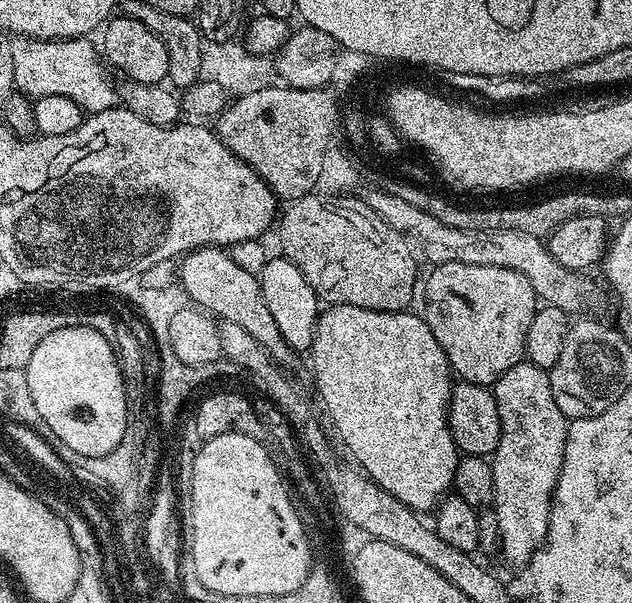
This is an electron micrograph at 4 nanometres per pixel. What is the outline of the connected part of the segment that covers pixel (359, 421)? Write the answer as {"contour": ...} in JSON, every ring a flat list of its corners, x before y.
{"contour":[[329,305,316,321,316,331,310,357,312,357,312,374,316,377,316,390,320,393,320,398,324,401,324,410,328,413,328,418,332,421,332,426,336,429,338,437,344,441,344,446,349,450,351,461,359,467,369,479,381,486,388,493,389,499,399,501,399,505,409,506,417,512,435,511,436,507,444,497,452,490,454,472,458,468,458,460,461,453,456,449,454,436,448,427,448,401,452,395,454,385,454,375,452,367,446,360,446,352,442,352,442,344,434,340,434,332,430,332,428,323,424,321,419,313,412,314,408,310,395,310,394,312,382,312,381,310,371,310,370,308,358,308,357,306,337,306]]}

